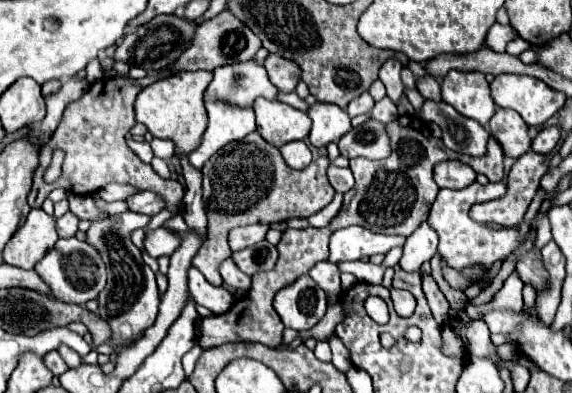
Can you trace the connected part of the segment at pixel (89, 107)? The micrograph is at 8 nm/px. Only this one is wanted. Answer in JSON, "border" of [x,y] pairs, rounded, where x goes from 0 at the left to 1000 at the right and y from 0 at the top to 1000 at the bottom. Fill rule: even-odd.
{"border":[[[177,198],[163,209],[138,254],[117,270],[103,326],[89,346],[89,361],[68,387],[68,422],[61,427],[58,473],[47,499],[54,529],[72,529],[75,509],[96,478],[114,478],[124,494],[159,494],[191,463],[212,463],[285,499],[285,509],[292,514],[292,534],[306,534],[306,524],[320,504],[316,468],[309,458],[285,458],[264,427],[264,417],[247,412],[240,392],[219,366],[219,341],[236,316],[233,260],[243,234],[247,219],[226,198]],[[89,377],[107,377],[114,387],[114,407],[107,448],[96,463],[82,468],[75,458],[75,443],[89,417]]]}

